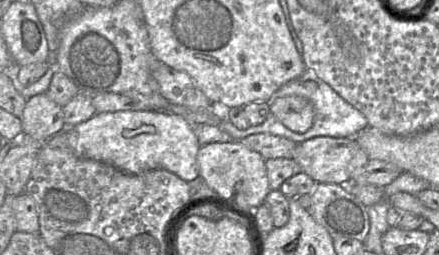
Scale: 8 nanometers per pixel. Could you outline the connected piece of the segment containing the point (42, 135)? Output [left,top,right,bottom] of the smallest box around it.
[21,92,67,142]

